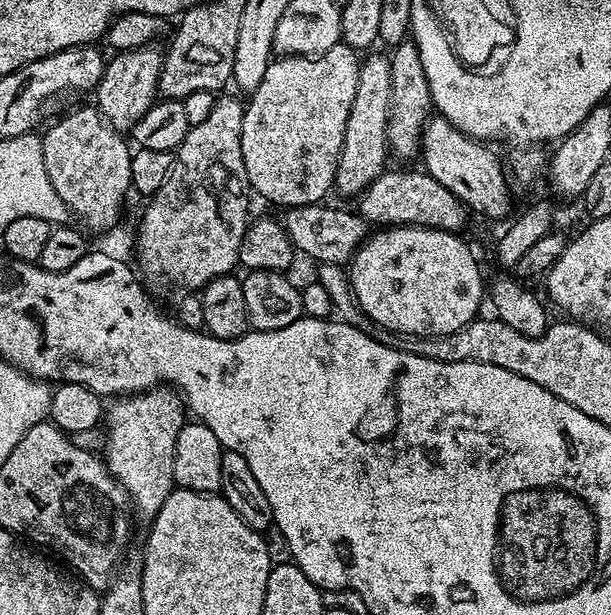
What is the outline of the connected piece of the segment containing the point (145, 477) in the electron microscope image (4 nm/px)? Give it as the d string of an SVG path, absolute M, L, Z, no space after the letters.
M168 390L164 400L155 400L152 394L129 394L116 398L106 408L106 431L103 433L102 459L108 473L123 486L130 497L130 504L137 513L145 518L158 514L162 502L171 494L176 483L174 478L174 446L178 434L186 423L186 401L179 392Z

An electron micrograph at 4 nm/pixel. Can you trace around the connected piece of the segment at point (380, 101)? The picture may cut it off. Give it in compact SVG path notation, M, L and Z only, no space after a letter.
M380 52L365 55L360 61L358 90L350 102L350 118L346 118L346 138L342 138L342 154L338 158L335 191L344 196L359 197L360 193L385 171L390 157L388 119L390 118L390 59Z

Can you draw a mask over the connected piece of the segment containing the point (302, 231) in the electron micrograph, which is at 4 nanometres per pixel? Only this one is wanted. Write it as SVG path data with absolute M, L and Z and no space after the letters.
M327 203L303 204L297 208L287 209L282 216L286 234L290 238L293 249L310 259L317 265L339 264L347 265L357 248L368 239L370 225L361 218L359 211L347 212L344 208L327 208Z

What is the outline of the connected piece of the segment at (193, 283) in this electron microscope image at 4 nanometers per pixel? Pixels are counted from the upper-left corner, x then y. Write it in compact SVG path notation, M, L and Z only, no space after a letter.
M228 94L217 95L214 102L214 110L210 110L210 115L206 119L198 122L198 126L188 129L186 138L174 153L172 173L166 178L163 186L147 201L148 209L145 210L144 217L140 220L140 233L136 236L136 252L140 255L141 269L139 268L139 271L145 277L148 275L150 279L157 280L160 284L177 284L177 289L180 290L200 290L214 278L229 275L239 265L238 250L244 247L244 234L248 231L250 223L250 215L248 216L250 185L248 183L248 175L246 174L246 162L242 162L242 118L244 117L246 104L239 95L236 95L237 97L224 95Z

